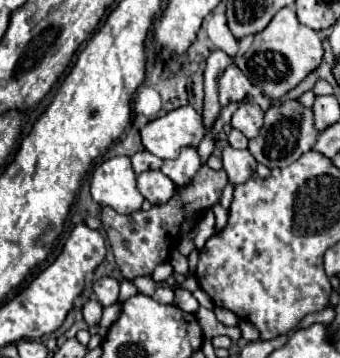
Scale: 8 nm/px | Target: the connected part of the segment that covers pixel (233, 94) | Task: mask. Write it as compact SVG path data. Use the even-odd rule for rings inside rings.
M229 65L219 79L219 103L223 107L229 103L239 103L247 97L251 87L253 85L239 69L235 65Z

